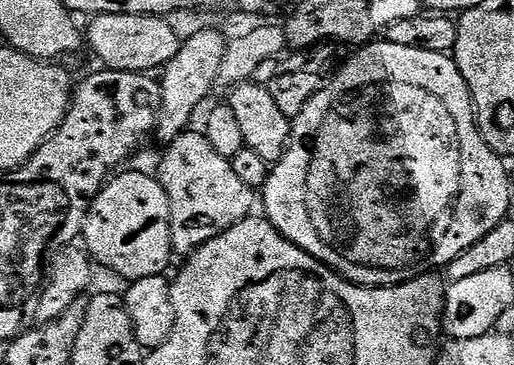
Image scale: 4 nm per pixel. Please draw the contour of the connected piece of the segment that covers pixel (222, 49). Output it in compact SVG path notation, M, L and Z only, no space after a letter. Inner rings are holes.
M205 27L202 31L194 33L190 39L186 38L182 42L179 53L171 57L171 61L163 68L160 76L161 84L161 108L157 118L157 130L155 139L161 145L168 145L175 137L179 137L182 131L190 126L193 114L197 111L197 106L215 91L215 84L219 77L219 69L223 69L223 59L227 57L227 47L229 39L221 31L216 31L213 27Z

